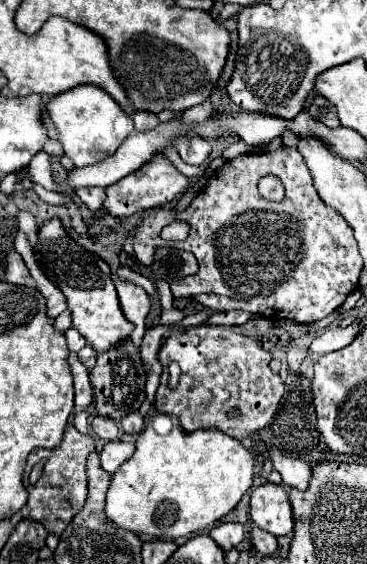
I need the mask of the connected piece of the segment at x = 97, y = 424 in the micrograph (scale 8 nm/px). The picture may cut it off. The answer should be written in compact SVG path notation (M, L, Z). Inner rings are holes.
M93 417L91 421L91 433L95 437L101 437L105 441L117 441L119 439L119 427L113 419L107 417Z

